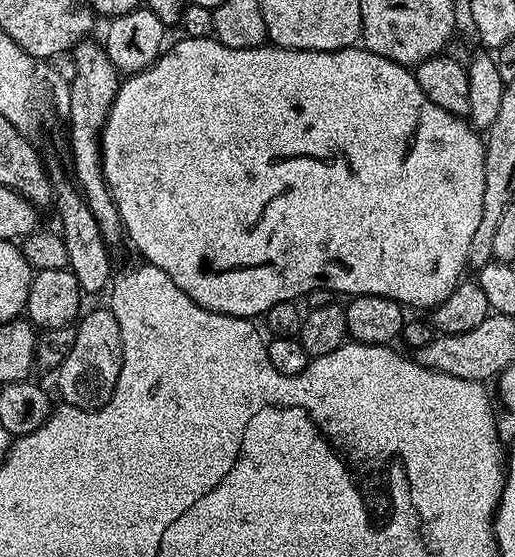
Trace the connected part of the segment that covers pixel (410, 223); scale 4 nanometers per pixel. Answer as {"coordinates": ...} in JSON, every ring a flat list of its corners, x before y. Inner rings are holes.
{"coordinates":[[179,38,179,43,174,48,163,50,152,66,138,71,134,75,127,75,118,84,118,92,112,101,112,109,106,118,106,127,102,130,102,168,106,174,106,184,120,209,120,217,124,228,125,238,134,242,134,247,143,256,145,262,151,263,156,269,164,269,168,277,172,277,175,285,192,301,196,301,204,309,215,311,221,315,231,315,241,319,254,319,265,316,272,309,272,305,288,303,306,296,312,289,330,289,339,296,353,297,356,295,379,295,388,297,392,301,402,304,403,308,427,307,433,309,457,289,463,282,462,270,467,270,468,249,472,245,472,236,476,233,476,225,480,225,480,217,484,209,484,157,486,149,484,139,465,118,448,113,440,109,428,97,424,97,424,89,416,81,413,70,401,67,396,61,388,61,388,57,380,57,376,53,367,51,365,46,355,45,346,47,343,51,289,51,283,47,263,45,252,49,232,49,228,45,209,39]]}

